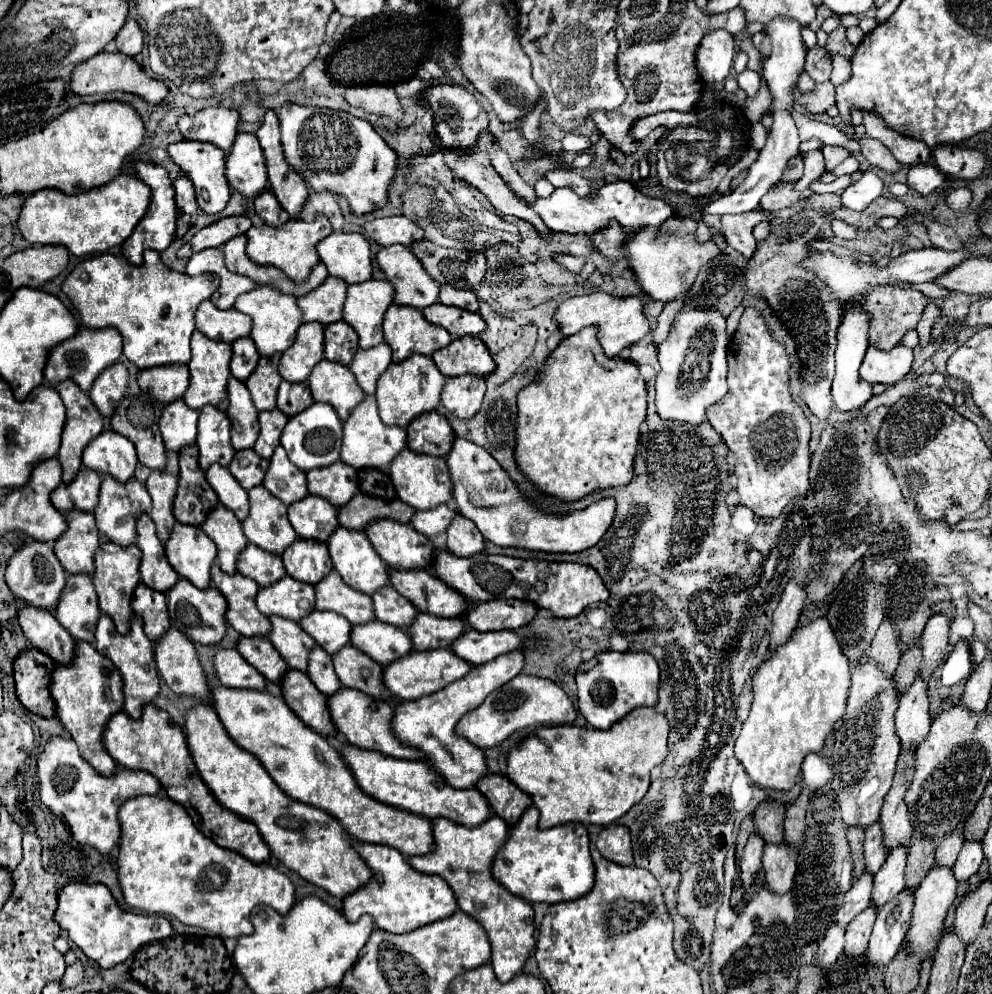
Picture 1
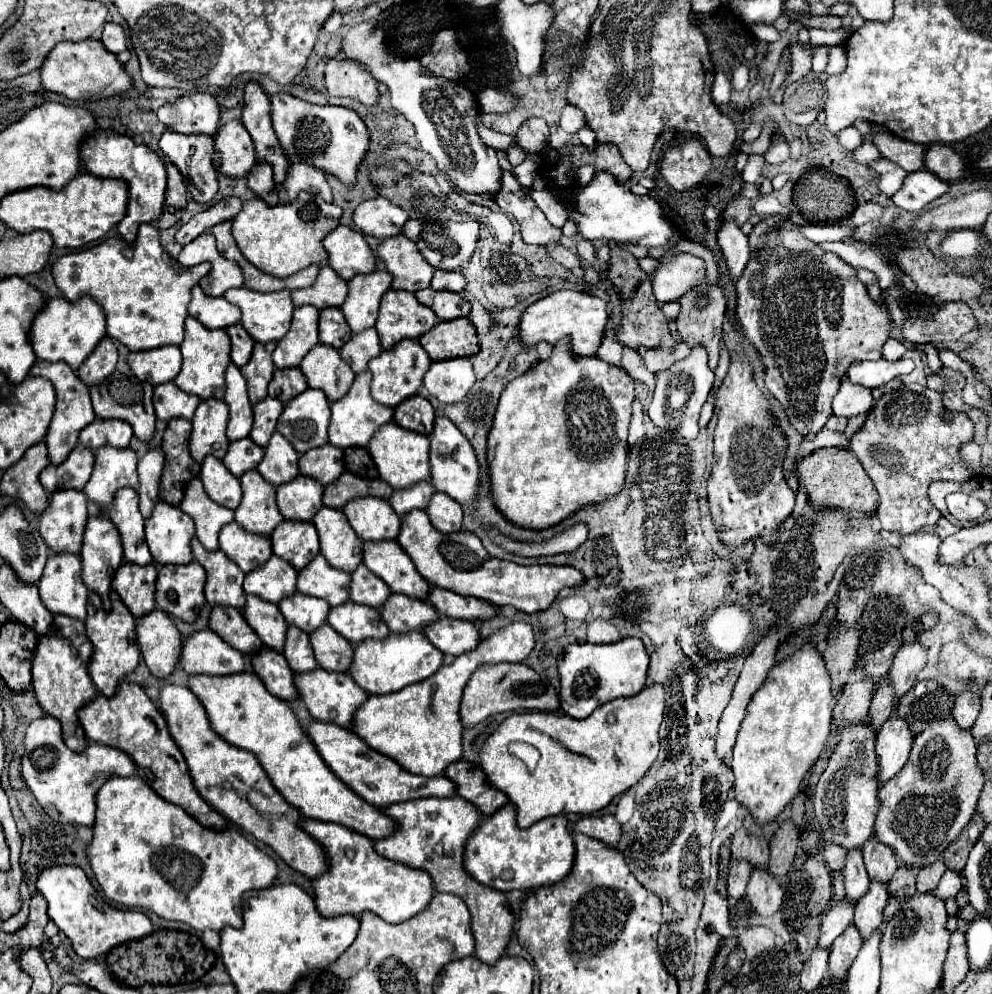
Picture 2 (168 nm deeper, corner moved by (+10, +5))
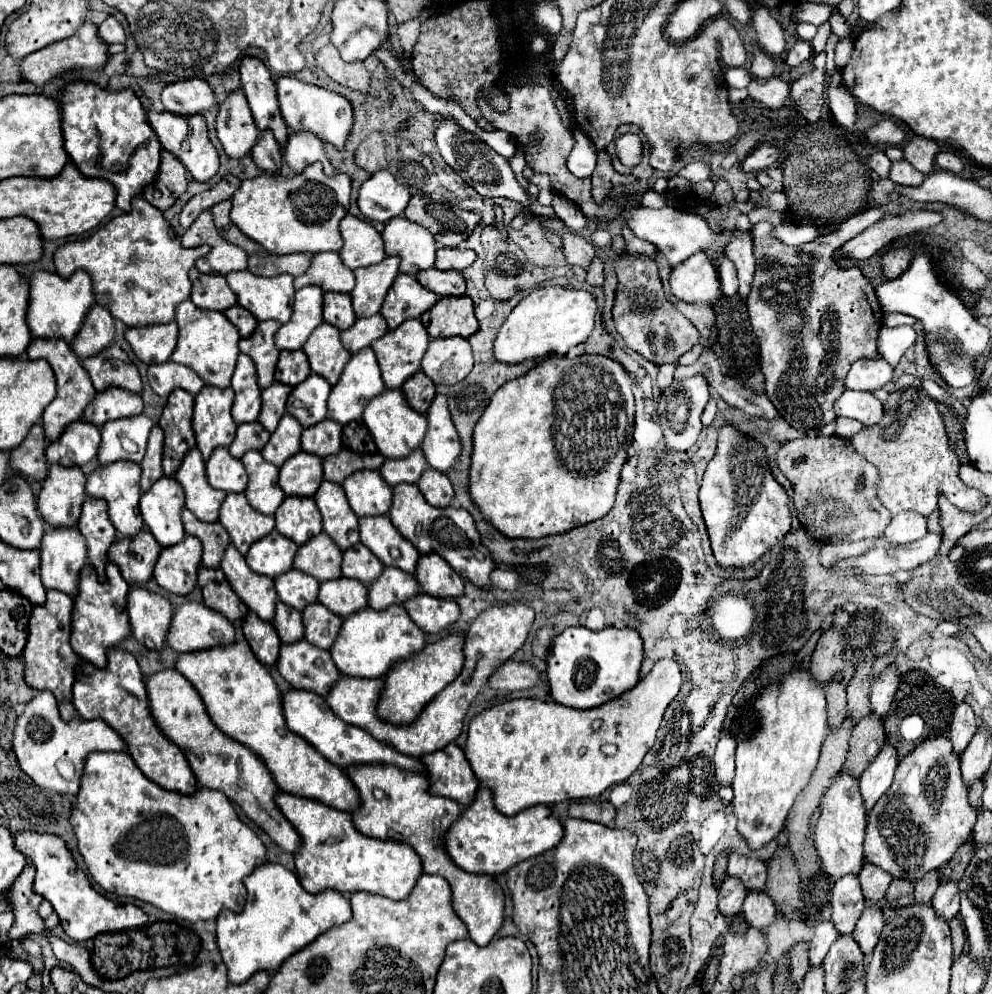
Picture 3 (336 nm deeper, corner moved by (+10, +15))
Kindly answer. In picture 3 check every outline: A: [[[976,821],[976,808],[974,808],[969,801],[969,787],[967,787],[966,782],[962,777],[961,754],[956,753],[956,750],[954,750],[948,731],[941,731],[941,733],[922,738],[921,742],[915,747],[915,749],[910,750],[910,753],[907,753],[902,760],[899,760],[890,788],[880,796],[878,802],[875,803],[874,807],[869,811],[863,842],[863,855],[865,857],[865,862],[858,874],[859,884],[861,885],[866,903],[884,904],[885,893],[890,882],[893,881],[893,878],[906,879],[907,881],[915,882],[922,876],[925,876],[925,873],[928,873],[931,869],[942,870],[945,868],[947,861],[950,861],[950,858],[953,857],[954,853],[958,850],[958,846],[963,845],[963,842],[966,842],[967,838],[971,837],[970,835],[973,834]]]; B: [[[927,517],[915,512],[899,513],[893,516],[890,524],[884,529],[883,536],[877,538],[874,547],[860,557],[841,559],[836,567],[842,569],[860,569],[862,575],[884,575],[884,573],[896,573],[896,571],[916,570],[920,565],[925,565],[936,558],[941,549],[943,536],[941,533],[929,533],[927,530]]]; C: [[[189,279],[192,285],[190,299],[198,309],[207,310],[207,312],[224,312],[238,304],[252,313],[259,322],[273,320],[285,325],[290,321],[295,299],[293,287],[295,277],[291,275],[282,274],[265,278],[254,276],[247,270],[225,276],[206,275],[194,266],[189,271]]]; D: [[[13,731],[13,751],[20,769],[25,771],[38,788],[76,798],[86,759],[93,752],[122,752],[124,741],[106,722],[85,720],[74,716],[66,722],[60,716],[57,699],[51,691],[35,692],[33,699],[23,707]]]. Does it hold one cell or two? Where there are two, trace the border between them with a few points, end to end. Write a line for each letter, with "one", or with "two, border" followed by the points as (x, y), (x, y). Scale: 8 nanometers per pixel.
A: two, border (865, 862), (868, 861), (884, 868), (891, 874), (892, 878)
B: two, border (928, 533), (905, 544), (891, 543), (885, 537), (882, 537)
C: two, border (225, 276), (225, 281), (234, 293), (237, 303)
D: one

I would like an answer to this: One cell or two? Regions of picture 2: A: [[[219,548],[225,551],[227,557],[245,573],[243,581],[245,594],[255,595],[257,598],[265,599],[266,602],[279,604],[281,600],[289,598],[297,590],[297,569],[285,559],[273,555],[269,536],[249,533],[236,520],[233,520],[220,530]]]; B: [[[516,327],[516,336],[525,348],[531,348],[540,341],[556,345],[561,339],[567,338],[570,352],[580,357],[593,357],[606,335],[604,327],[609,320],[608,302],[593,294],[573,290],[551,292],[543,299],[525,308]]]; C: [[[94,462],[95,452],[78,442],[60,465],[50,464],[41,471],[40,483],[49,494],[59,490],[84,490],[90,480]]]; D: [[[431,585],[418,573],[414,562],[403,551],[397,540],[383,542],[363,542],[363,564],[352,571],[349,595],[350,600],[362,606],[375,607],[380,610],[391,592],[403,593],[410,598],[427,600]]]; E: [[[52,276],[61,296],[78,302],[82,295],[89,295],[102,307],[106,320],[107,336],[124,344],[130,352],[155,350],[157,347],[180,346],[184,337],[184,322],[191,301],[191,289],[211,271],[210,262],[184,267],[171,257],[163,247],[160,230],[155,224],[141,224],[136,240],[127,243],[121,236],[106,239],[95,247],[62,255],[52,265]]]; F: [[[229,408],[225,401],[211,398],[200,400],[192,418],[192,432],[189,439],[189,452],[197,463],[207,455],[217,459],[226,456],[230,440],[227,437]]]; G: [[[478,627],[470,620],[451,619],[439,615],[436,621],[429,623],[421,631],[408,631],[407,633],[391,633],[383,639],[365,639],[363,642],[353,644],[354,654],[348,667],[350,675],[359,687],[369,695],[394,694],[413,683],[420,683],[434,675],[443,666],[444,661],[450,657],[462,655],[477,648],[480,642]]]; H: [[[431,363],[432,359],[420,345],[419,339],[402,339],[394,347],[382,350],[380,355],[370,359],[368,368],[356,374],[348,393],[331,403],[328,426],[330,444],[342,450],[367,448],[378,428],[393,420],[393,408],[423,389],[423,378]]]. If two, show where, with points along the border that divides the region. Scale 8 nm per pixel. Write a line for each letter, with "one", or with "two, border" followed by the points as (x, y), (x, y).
A: two, border (272, 554), (264, 562), (245, 573)
B: one
C: one
D: two, border (363, 564), (385, 583), (390, 592)
E: one
F: one
G: two, border (421, 632), (434, 645), (446, 658)
H: two, border (366, 368), (372, 376), (370, 382), (371, 395), (382, 404), (392, 408)

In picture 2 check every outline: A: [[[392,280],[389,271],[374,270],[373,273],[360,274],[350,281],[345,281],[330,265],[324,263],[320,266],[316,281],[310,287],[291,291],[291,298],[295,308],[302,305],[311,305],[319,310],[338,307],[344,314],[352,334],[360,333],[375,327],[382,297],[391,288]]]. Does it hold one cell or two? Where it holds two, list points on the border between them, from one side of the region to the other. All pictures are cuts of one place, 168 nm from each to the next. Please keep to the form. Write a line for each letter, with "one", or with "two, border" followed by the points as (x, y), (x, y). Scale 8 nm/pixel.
A: two, border (347, 281), (348, 292), (340, 307)

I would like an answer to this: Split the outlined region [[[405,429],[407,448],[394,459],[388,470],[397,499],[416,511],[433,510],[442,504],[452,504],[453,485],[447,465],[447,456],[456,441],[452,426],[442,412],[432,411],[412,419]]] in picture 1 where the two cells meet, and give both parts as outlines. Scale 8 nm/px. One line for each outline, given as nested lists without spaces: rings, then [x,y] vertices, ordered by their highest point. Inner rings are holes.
[[[442,412],[417,416],[405,429],[407,447],[421,455],[447,459],[456,441],[456,433]]]
[[[407,447],[394,459],[388,473],[394,484],[397,499],[411,506],[413,510],[433,510],[442,504],[452,504],[453,485],[447,459],[421,455]]]

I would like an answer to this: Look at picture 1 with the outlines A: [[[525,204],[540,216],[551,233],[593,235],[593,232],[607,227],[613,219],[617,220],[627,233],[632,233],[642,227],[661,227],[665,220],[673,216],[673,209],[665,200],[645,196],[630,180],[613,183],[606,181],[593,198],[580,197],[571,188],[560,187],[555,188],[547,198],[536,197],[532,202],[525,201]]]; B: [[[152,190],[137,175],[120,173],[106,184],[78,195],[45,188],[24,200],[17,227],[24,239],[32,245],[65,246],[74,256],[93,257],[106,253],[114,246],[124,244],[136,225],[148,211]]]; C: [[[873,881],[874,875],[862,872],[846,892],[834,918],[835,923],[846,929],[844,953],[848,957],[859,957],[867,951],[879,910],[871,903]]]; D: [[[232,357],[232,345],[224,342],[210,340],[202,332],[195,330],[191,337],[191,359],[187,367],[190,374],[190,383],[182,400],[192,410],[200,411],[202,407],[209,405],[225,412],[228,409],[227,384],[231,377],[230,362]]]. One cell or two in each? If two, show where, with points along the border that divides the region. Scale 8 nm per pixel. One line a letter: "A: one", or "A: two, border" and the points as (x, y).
A: one
B: one
C: two, border (871, 903), (858, 914), (847, 927)
D: one

